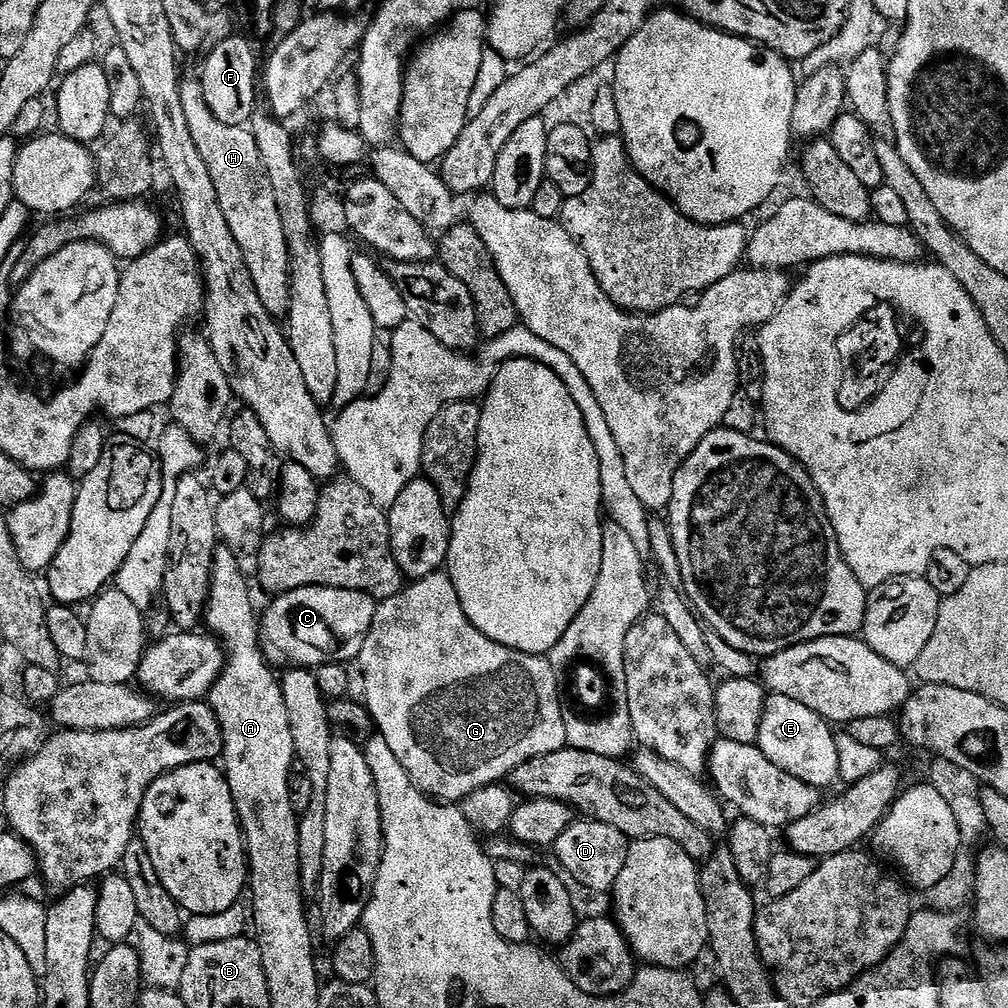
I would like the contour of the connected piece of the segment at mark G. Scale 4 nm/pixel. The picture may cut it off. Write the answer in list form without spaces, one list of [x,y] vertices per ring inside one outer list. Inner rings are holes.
[[[441,570],[424,576],[421,580],[412,580],[404,591],[394,594],[394,598],[386,598],[377,603],[370,634],[366,634],[366,642],[358,657],[359,664],[360,672],[364,675],[362,700],[367,704],[372,721],[376,724],[376,732],[386,738],[386,746],[394,750],[394,758],[402,762],[406,774],[410,774],[425,797],[440,802],[462,802],[474,794],[474,790],[511,777],[514,769],[522,766],[522,762],[530,762],[530,758],[538,758],[542,754],[554,754],[567,745],[564,704],[560,700],[561,681],[551,668],[551,662],[544,656],[531,656],[486,638],[486,634],[482,634],[482,630],[475,628],[470,618],[466,618],[466,610],[462,610],[462,602],[458,602],[458,590],[454,590],[454,582],[448,577],[447,571]]]

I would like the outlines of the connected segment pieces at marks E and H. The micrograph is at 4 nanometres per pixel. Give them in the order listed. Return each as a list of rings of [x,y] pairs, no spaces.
[[[769,695],[762,710],[762,726],[758,730],[756,744],[778,766],[778,770],[786,770],[786,774],[794,774],[802,782],[812,788],[825,790],[832,783],[840,780],[838,766],[837,733],[833,725],[820,717],[814,710],[807,709],[800,702],[791,698]]]
[[[181,79],[180,93],[182,110],[186,110],[186,123],[190,126],[190,135],[194,137],[194,146],[198,146],[198,151],[206,162],[206,170],[210,170],[210,179],[214,182],[215,193],[218,194],[218,206],[222,206],[222,214],[226,216],[230,234],[234,234],[234,242],[238,242],[242,258],[246,258],[246,270],[250,270],[254,290],[258,290],[258,298],[262,298],[262,306],[266,306],[271,316],[287,317],[290,306],[290,272],[286,230],[282,230],[282,214],[278,214],[278,202],[274,202],[274,186],[270,186],[270,178],[266,178],[266,170],[258,154],[258,142],[254,142],[251,127],[243,124],[226,126],[226,122],[218,122],[218,118],[210,114],[210,106],[206,106],[206,94],[202,94],[199,79]]]

